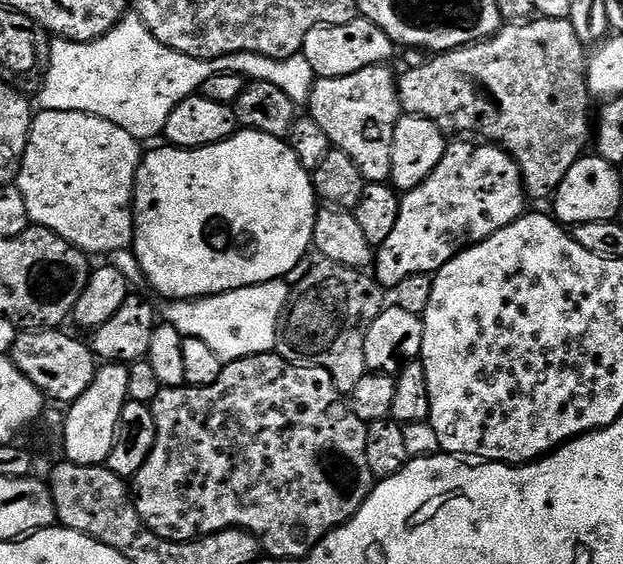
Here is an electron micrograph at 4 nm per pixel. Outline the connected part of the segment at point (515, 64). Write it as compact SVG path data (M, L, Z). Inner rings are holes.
M529 18L523 22L508 22L501 27L499 32L486 40L479 40L476 44L467 44L461 48L455 48L449 52L441 52L428 58L425 64L420 64L417 68L412 68L409 72L399 73L398 76L398 101L401 109L407 115L421 116L427 120L433 120L445 134L452 132L473 132L473 137L484 142L491 142L501 148L505 148L516 160L516 165L520 167L520 173L524 175L524 191L527 199L547 201L552 193L566 178L570 166L578 162L580 157L585 155L587 146L590 144L590 112L588 116L588 56L586 46L574 34L574 26L569 20L549 20L547 18Z

